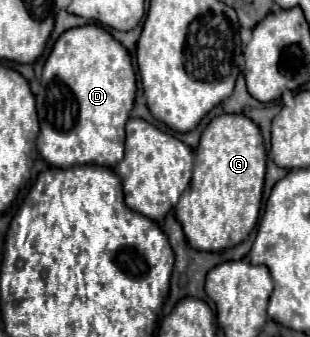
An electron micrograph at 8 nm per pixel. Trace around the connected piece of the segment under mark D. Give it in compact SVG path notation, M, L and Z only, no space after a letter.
M86 24L66 30L54 44L44 68L40 90L36 94L36 108L40 118L40 134L36 148L40 156L58 168L78 164L102 164L114 168L124 156L124 126L130 118L136 96L136 74L128 50L102 26Z

